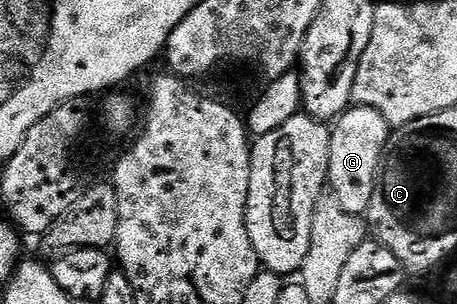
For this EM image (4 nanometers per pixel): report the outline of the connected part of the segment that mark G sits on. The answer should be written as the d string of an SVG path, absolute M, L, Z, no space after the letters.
M352 105L334 123L329 148L329 172L327 180L333 197L345 208L345 212L366 215L375 191L375 177L379 161L387 146L389 127L385 116L373 108Z

